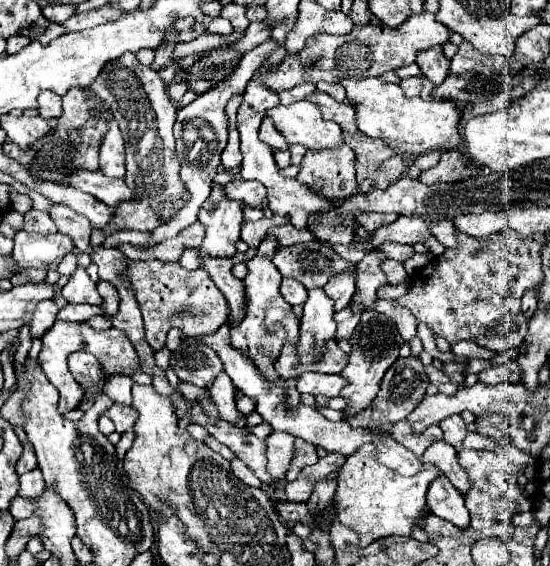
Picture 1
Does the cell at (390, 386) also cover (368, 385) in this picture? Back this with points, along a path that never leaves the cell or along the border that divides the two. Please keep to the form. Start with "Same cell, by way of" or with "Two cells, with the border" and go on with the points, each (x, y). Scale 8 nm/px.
Two cells, with the border (360, 412), (363, 412), (372, 405), (379, 392), (380, 382), (384, 374), (397, 360)

